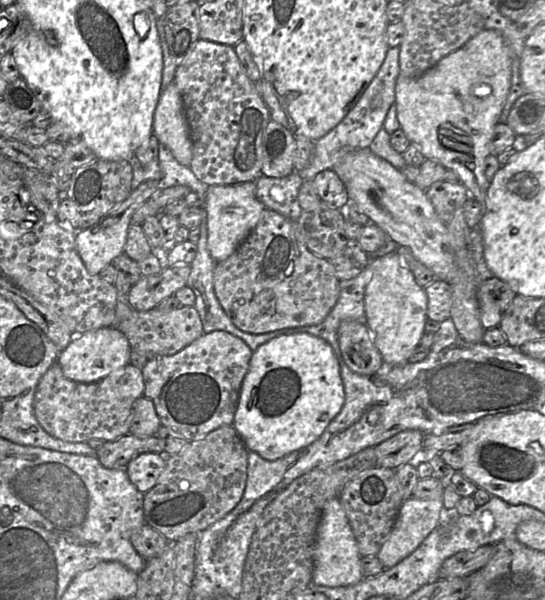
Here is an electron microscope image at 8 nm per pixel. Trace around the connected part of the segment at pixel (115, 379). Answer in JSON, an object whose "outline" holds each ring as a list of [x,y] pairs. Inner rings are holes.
{"outline":[[[54,362],[40,379],[34,396],[34,414],[41,427],[55,438],[68,442],[113,441],[127,433],[135,401],[143,396],[142,371],[128,364],[94,383],[69,380]]]}

